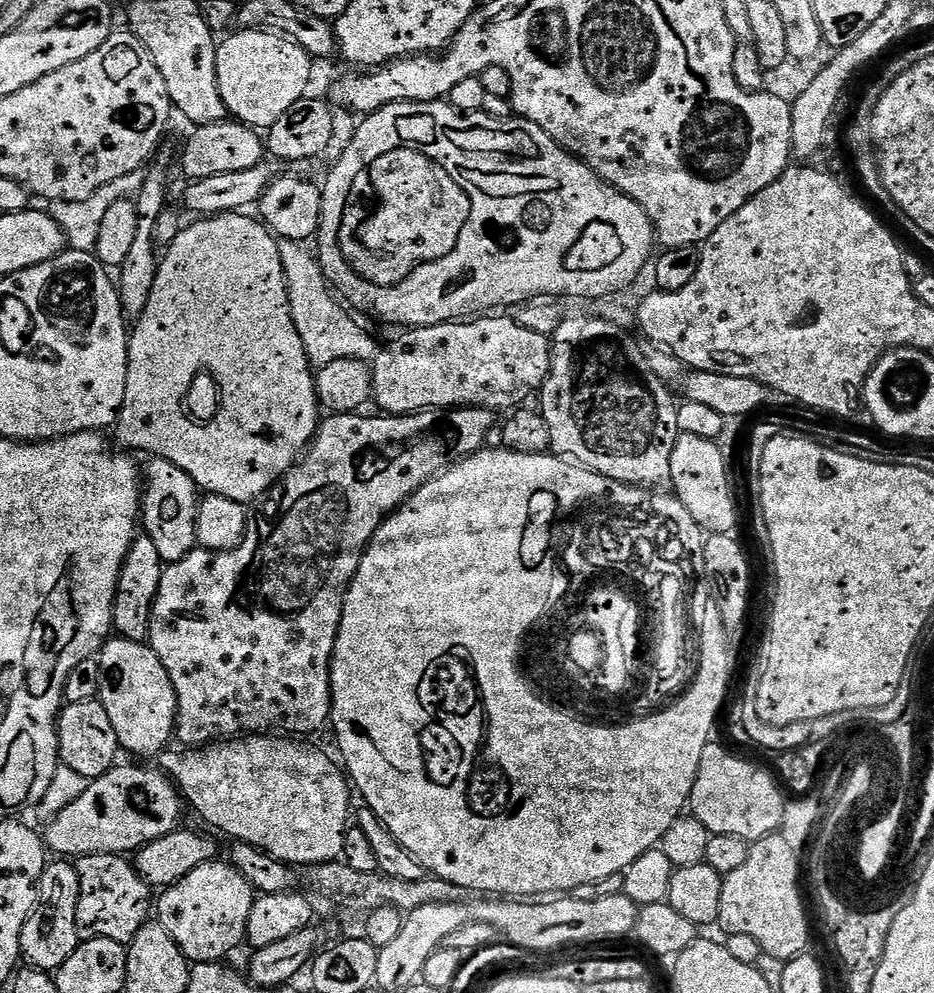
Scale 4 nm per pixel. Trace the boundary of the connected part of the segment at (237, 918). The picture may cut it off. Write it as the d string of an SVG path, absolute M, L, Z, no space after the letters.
M213 862L198 866L197 869L190 871L185 877L163 889L164 897L160 900L160 923L178 942L182 954L192 964L215 964L223 961L223 956L228 956L241 943L246 940L246 922L250 918L250 910L254 899L254 889L248 883L248 879L237 868L232 867L231 863Z

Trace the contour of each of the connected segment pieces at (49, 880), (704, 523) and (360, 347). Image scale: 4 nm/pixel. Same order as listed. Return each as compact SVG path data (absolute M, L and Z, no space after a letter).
M64 858L55 862L57 864L49 863L44 873L40 875L36 909L30 914L20 939L20 955L23 963L49 974L61 968L66 958L70 958L70 954L74 954L74 950L82 942L76 925L80 897L76 865Z
M681 434L676 440L674 454L670 454L671 491L690 510L694 522L702 526L705 533L735 533L736 500L732 497L732 484L728 481L728 464L724 452L715 440L694 438Z
M280 240L279 245L282 270L288 283L290 314L294 318L298 338L302 338L302 346L309 361L316 366L338 362L342 358L371 361L378 351L378 343L376 344L375 338L351 316L353 313L334 295L327 278L324 277L324 271L320 269L319 259L313 253L311 256L304 249L307 247L303 243Z

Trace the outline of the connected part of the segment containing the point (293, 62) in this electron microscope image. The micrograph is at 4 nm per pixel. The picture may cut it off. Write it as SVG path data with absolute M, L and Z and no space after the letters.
M236 30L225 35L216 50L216 69L218 90L229 117L257 130L271 128L294 102L305 99L304 91L312 80L312 64L313 57L302 46L279 32Z

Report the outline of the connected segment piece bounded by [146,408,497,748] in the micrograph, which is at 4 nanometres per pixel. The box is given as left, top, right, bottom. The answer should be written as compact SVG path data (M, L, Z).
M426 408L423 412L414 412L406 416L393 416L391 414L375 414L376 416L364 416L365 414L332 414L327 418L321 419L319 428L316 429L315 436L312 437L312 443L308 445L303 456L297 460L295 466L281 479L277 480L271 488L268 489L263 497L262 505L264 509L261 512L251 513L250 519L247 521L244 537L242 542L232 552L205 552L197 550L186 554L186 558L182 558L178 562L167 565L162 574L162 582L158 586L158 598L154 598L154 610L150 614L150 634L146 641L149 648L154 650L154 654L158 654L158 658L162 662L162 666L166 666L166 674L170 674L170 682L174 682L174 694L176 695L176 731L174 733L177 741L181 740L181 745L198 748L213 742L227 740L229 738L239 738L245 734L295 734L297 737L304 738L307 732L316 732L320 727L329 723L332 715L332 651L336 645L336 635L340 629L340 619L342 618L342 610L344 609L344 599L348 593L348 587L352 584L354 574L358 570L358 566L364 557L364 551L367 550L372 535L380 528L382 521L388 519L408 497L415 494L424 484L429 484L433 478L442 472L448 471L450 461L456 462L466 456L473 456L474 453L481 451L485 447L484 439L488 436L488 431L492 427L495 429L497 413L491 408Z

